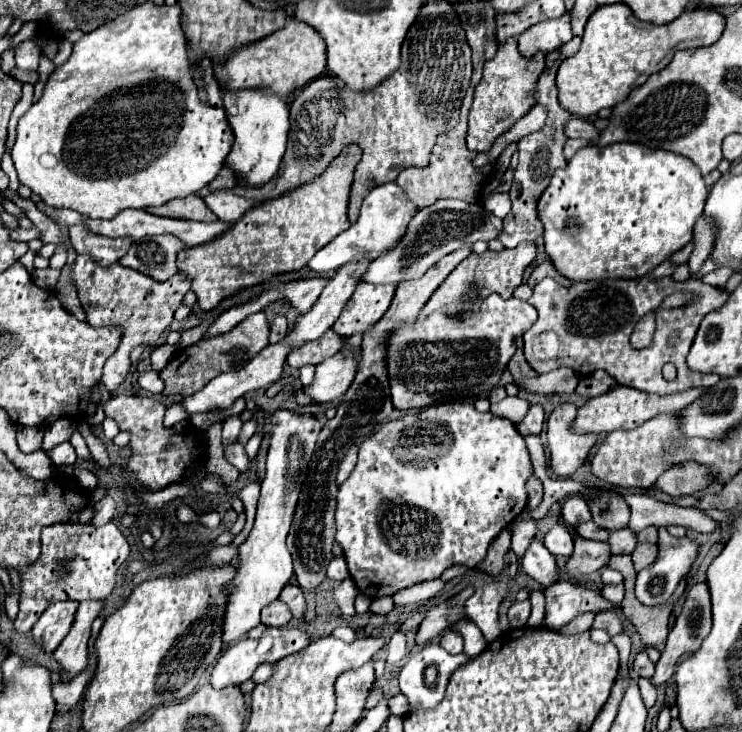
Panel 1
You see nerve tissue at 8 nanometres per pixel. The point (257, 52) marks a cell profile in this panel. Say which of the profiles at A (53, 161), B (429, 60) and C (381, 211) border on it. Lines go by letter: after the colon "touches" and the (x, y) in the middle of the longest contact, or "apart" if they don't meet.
A: touches (217, 80)
B: touches (312, 80)
C: apart

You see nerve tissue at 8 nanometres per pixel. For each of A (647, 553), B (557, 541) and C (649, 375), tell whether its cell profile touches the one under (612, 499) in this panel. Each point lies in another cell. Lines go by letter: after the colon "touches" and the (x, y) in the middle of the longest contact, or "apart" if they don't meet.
A: apart
B: apart
C: apart

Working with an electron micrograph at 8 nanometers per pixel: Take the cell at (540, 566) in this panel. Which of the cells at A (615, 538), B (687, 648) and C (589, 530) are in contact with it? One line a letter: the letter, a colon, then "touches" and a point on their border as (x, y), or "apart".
A: apart
B: apart
C: apart

